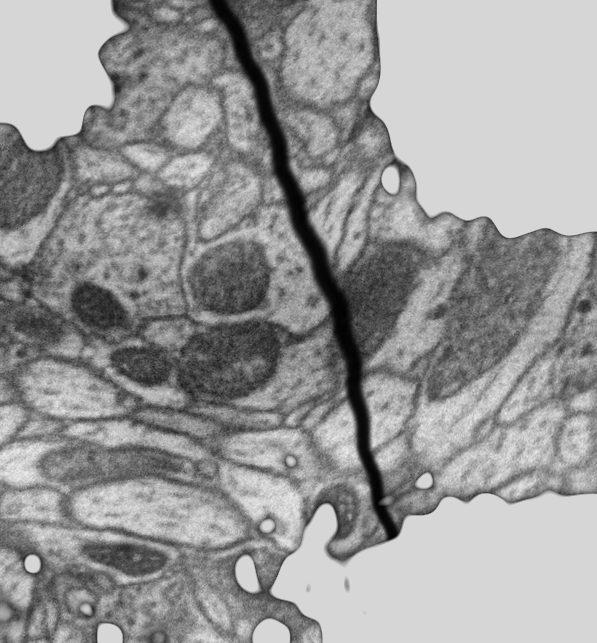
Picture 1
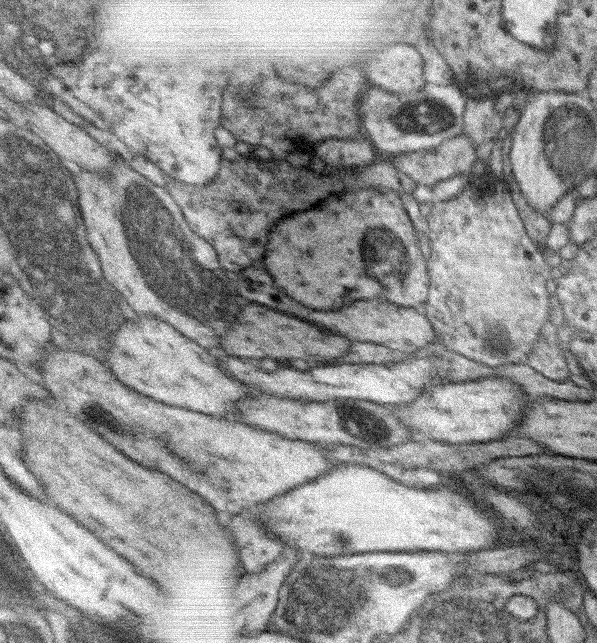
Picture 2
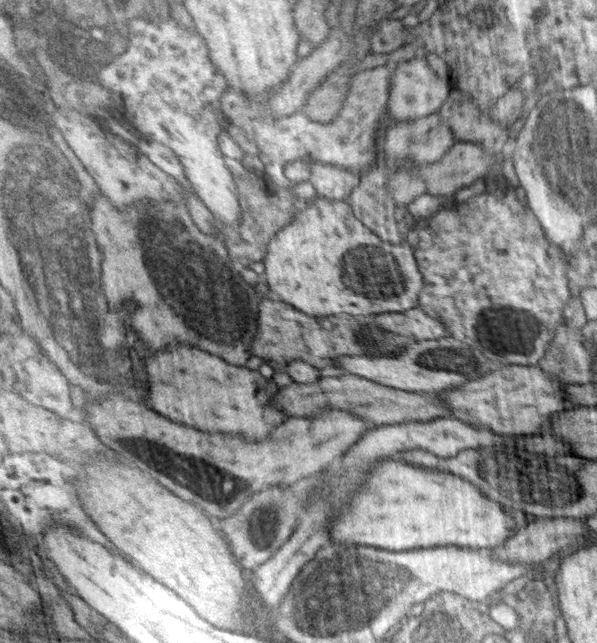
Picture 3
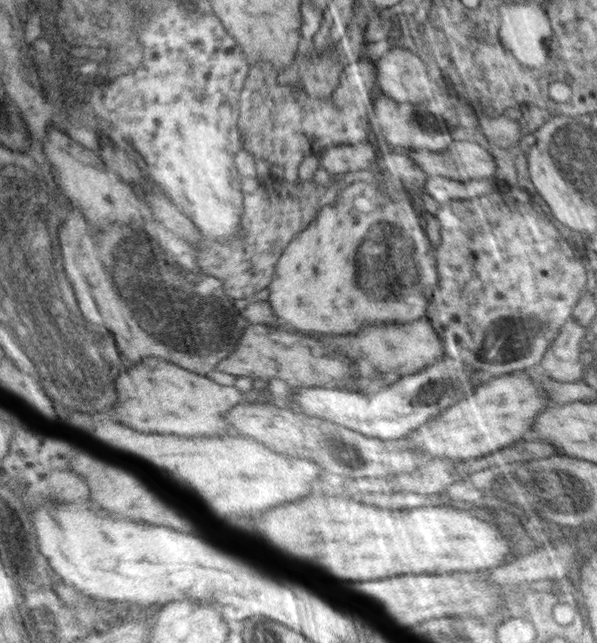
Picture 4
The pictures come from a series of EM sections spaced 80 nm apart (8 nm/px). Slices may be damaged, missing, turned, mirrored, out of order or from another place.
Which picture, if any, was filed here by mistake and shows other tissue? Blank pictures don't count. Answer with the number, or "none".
none

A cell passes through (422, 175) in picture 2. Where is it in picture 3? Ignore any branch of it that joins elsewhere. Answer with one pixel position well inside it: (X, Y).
(461, 166)

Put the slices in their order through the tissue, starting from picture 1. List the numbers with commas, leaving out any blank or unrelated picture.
1, 3, 4, 2

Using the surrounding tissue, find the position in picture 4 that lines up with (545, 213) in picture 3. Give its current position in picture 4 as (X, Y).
(567, 219)

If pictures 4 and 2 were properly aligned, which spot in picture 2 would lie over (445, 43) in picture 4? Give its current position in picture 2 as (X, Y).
(447, 35)

